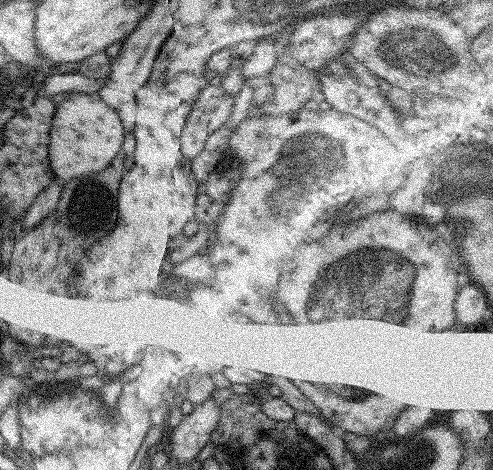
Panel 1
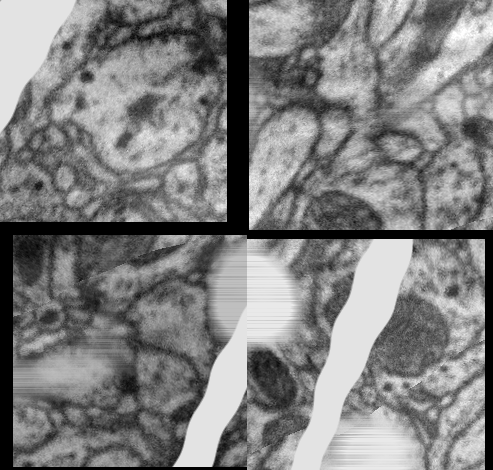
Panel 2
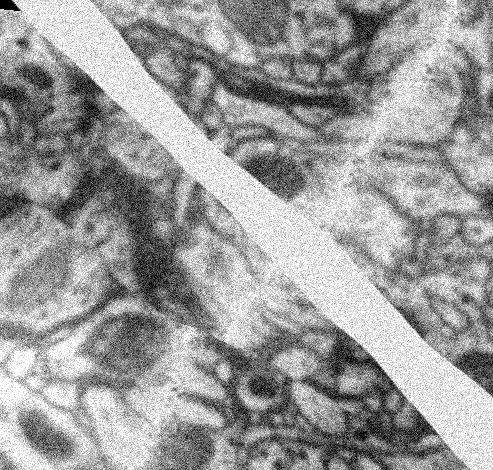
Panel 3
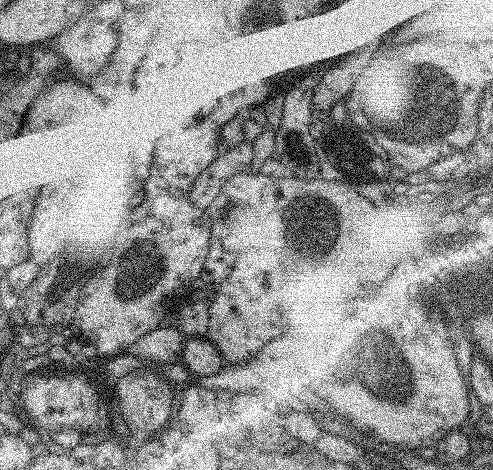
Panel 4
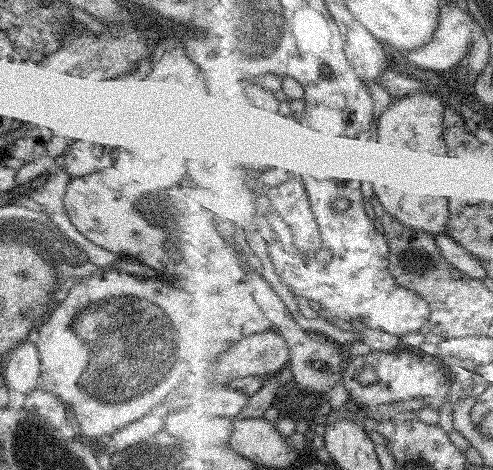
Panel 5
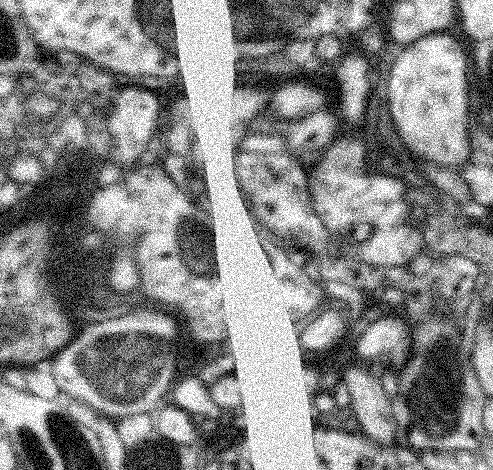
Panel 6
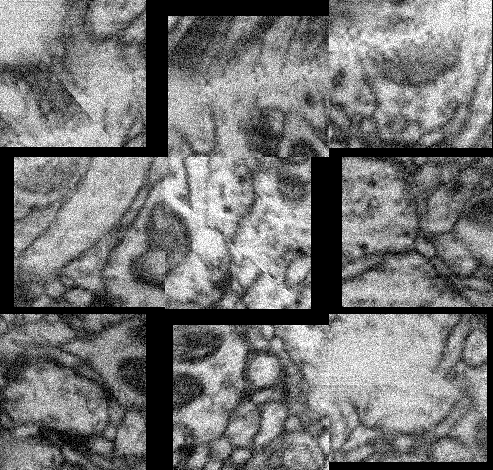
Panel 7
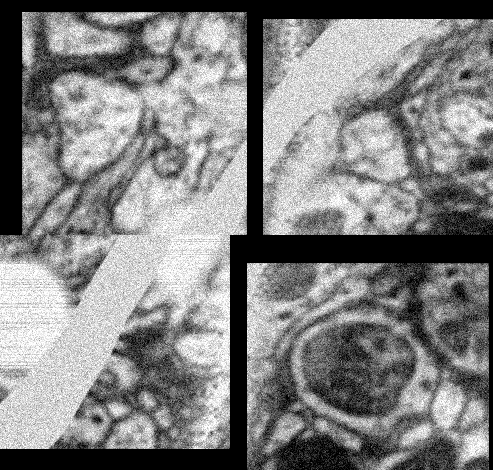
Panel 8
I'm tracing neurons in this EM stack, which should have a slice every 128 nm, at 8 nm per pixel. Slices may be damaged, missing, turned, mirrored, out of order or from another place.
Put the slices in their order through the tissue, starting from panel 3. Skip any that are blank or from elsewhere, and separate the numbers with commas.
3, 6, 8, 5, 1, 4, 2, 7

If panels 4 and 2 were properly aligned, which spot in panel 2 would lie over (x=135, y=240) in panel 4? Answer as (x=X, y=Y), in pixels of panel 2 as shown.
(x=320, y=204)

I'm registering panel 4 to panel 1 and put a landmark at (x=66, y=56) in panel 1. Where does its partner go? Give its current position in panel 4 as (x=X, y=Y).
(x=55, y=23)

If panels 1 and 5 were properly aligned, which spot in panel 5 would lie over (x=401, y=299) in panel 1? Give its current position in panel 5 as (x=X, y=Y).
(x=84, y=356)

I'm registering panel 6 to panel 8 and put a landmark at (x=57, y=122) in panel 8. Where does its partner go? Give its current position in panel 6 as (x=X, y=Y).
(x=467, y=110)

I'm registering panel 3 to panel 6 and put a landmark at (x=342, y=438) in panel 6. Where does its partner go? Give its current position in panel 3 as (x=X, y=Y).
(x=296, y=453)

